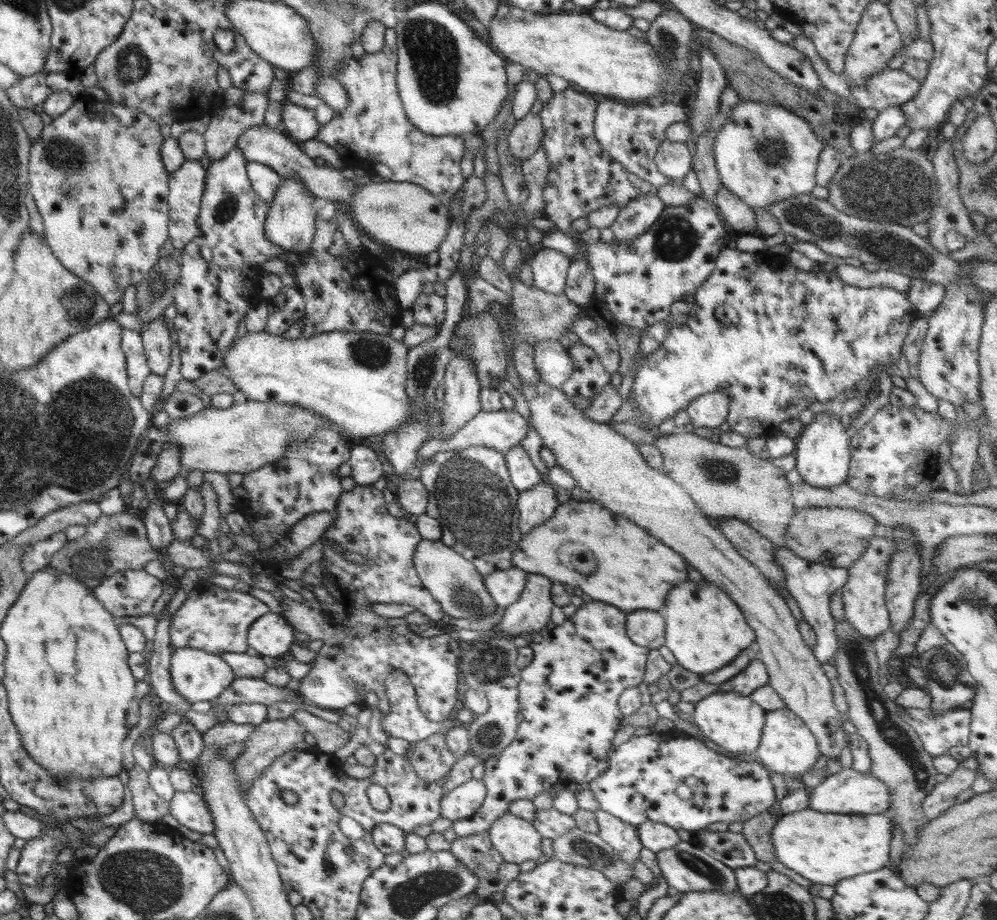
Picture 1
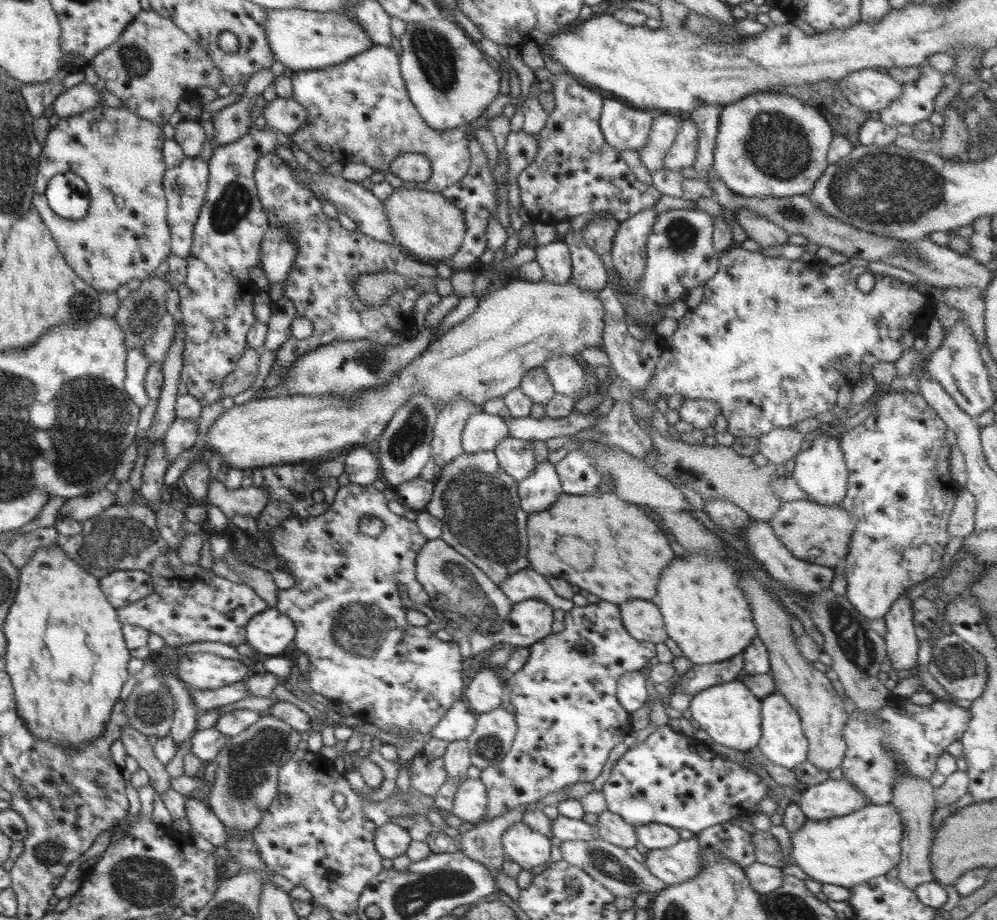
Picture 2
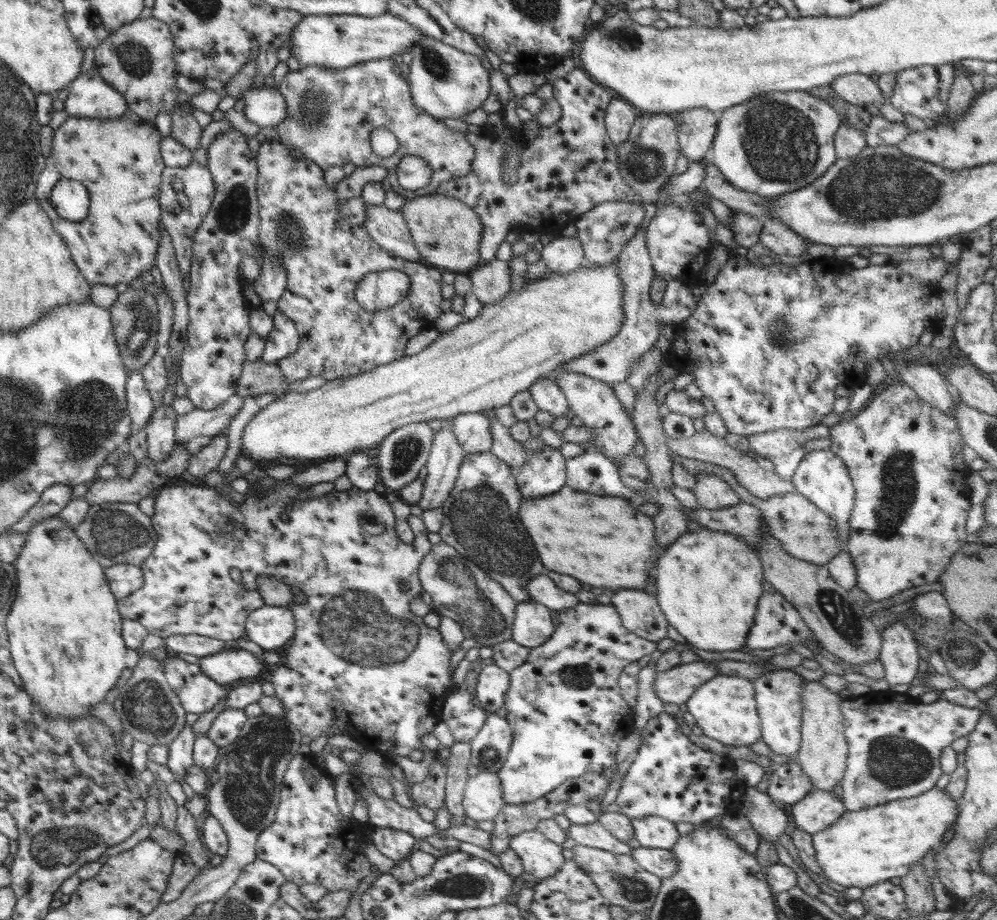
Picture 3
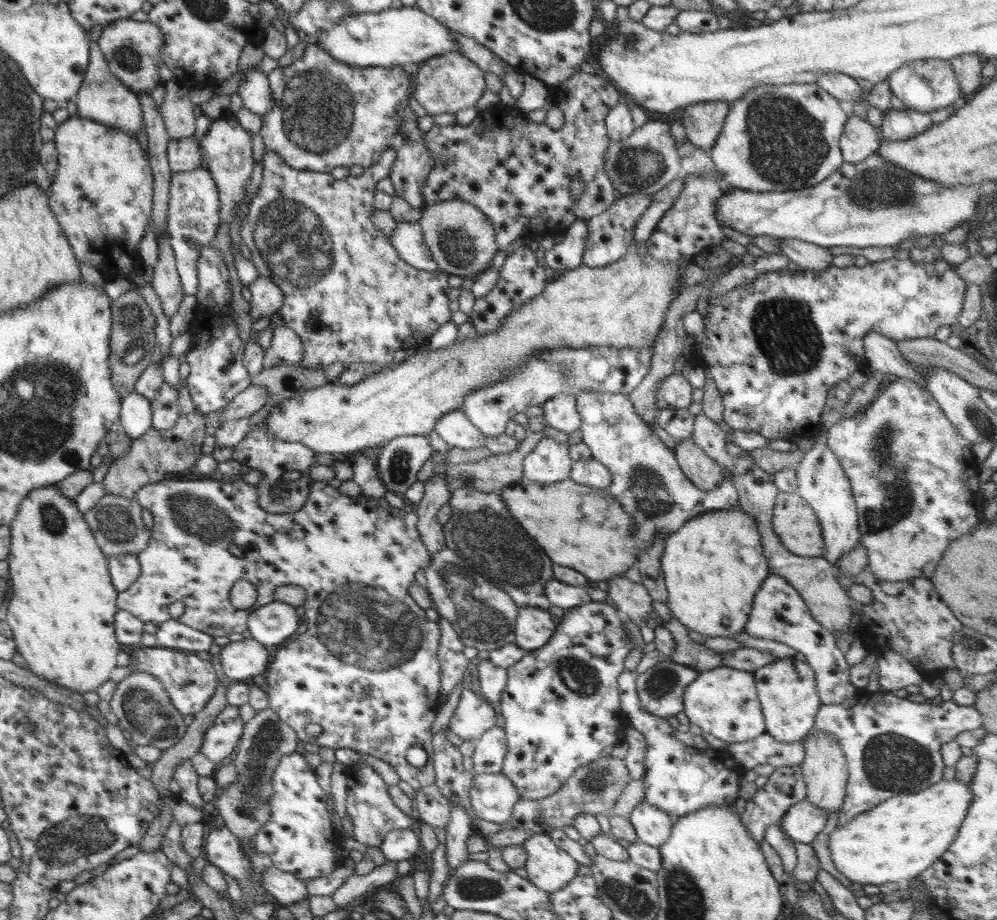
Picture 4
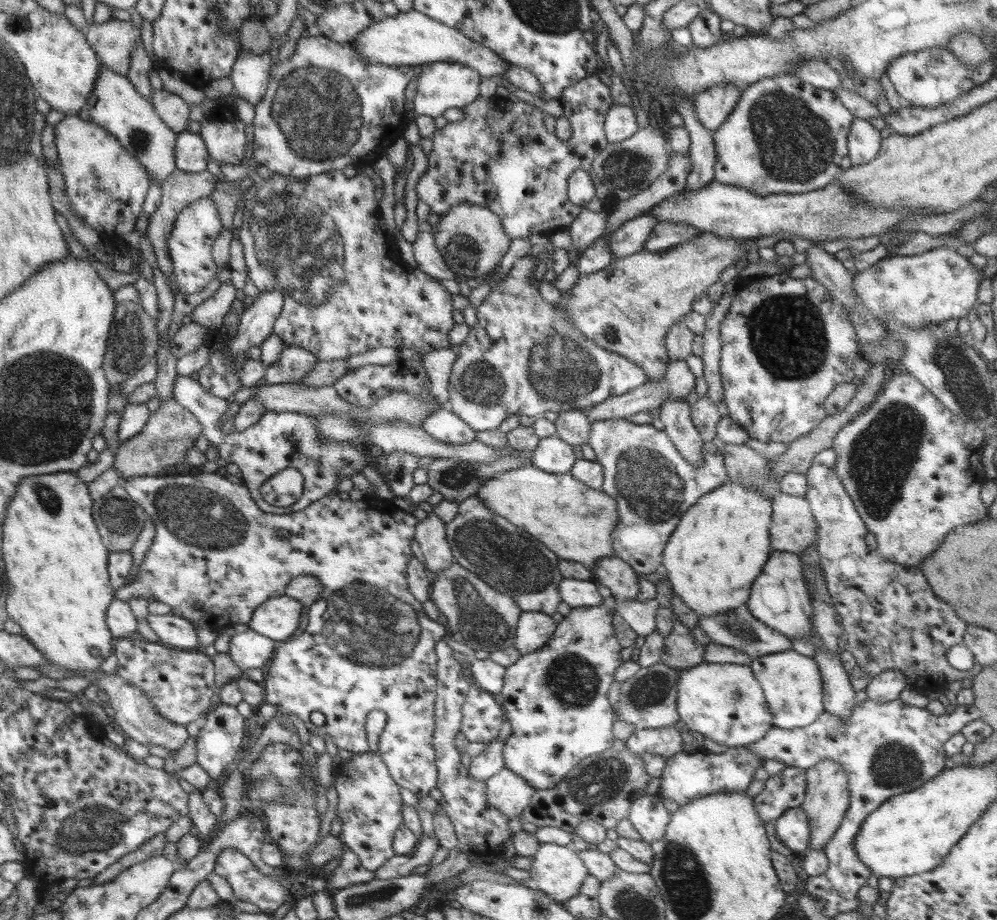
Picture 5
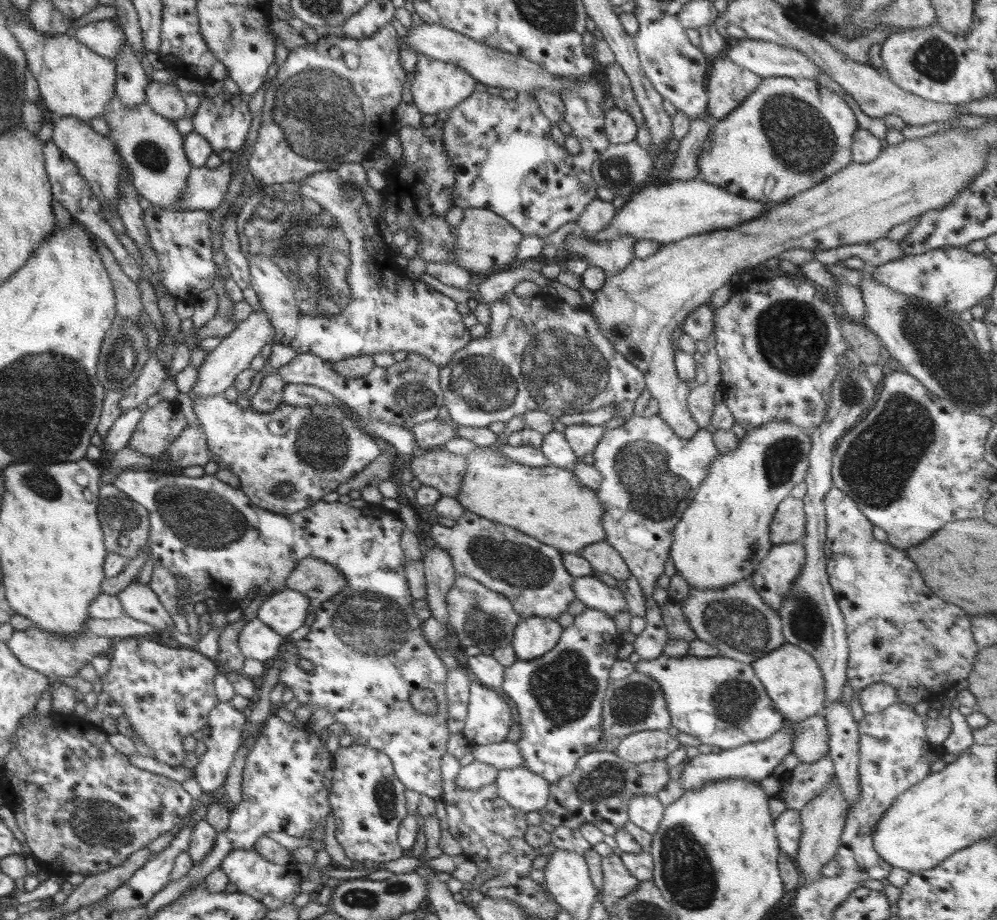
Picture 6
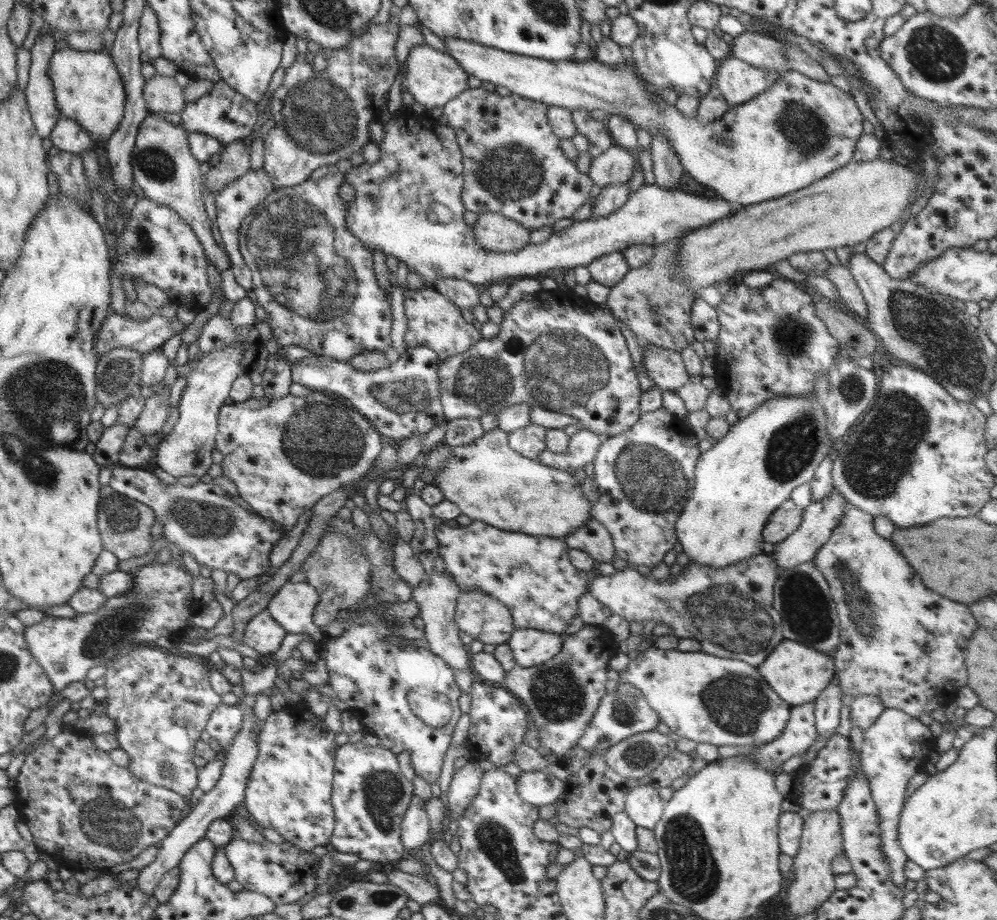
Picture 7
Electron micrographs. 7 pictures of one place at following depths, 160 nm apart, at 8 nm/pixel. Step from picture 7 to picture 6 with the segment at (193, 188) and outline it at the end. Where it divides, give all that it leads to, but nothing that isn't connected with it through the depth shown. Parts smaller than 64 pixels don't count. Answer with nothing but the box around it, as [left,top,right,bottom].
[104,96,192,209]

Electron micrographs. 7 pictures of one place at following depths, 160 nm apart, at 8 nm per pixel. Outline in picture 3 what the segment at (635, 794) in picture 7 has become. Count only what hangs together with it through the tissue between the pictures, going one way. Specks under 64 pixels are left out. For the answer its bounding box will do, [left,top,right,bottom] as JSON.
[631,816,680,850]

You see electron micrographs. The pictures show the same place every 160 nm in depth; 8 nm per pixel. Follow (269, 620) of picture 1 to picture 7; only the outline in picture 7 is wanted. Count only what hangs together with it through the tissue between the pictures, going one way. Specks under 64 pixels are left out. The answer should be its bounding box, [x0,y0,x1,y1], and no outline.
[266,581,324,644]

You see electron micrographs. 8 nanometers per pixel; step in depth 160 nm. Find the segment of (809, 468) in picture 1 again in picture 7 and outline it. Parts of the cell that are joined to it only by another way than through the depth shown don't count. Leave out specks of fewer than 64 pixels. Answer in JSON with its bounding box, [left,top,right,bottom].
[813,502,979,719]

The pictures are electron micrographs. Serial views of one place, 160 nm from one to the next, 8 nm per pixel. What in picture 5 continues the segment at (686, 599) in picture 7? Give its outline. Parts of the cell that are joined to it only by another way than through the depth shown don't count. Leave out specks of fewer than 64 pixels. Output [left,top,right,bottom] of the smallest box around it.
[558,578,793,659]

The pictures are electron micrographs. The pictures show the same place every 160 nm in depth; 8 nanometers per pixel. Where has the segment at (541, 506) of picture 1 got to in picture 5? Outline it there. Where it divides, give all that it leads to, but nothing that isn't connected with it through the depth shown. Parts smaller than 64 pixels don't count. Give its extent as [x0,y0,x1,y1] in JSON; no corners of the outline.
[531,435,576,474]

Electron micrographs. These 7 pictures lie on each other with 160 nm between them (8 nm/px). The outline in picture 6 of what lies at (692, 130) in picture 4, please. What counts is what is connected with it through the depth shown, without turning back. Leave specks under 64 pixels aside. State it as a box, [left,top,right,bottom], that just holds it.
[707,55,762,120]

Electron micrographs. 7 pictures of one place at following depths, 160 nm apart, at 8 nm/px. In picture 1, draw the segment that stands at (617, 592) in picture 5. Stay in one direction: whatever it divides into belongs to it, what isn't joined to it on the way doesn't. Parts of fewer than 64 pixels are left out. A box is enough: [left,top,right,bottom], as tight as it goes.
[625,610,665,650]

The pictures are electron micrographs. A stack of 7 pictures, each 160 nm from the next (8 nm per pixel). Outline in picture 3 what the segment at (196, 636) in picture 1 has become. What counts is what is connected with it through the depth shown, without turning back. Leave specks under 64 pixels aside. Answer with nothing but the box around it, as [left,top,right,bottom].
[118,475,457,785]

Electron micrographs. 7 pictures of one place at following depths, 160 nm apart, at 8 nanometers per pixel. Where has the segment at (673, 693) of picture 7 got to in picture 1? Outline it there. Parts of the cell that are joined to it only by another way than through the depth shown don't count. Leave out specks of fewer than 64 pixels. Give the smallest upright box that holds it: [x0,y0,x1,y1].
[690,692,766,754]

